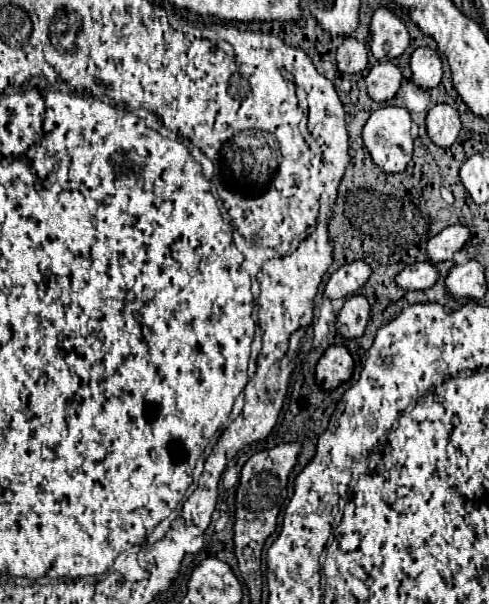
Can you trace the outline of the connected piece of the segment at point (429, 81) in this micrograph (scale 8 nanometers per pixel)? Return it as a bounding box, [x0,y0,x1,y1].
[409,47,443,89]

